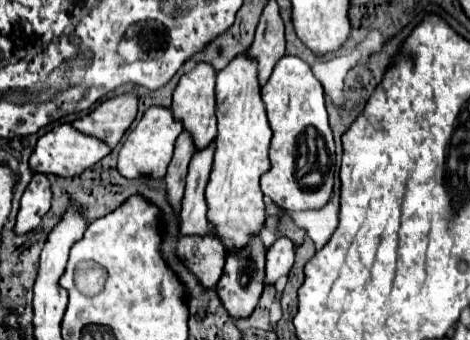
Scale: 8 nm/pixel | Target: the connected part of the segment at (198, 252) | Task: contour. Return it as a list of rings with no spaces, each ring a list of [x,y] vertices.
[[[212,233],[206,237],[180,237],[176,257],[194,273],[202,287],[216,287],[224,269],[222,243]]]

